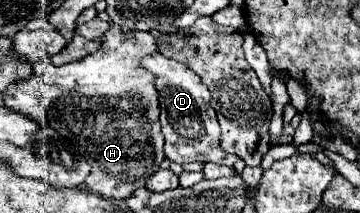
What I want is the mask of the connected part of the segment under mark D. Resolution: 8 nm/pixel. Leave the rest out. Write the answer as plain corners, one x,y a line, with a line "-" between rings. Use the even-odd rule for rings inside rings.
153,52
145,56
141,60
141,68
147,68
151,74
155,74
155,88
159,92
159,104
161,104
159,116
161,116
161,132
165,138
165,148
163,148
165,158
177,164
185,164
185,162
225,164
237,170
237,174
241,174
245,166
244,162
229,160
231,156
221,150
217,116
215,116
215,110
209,108
211,94
203,86
201,78
185,64
165,58
161,52

